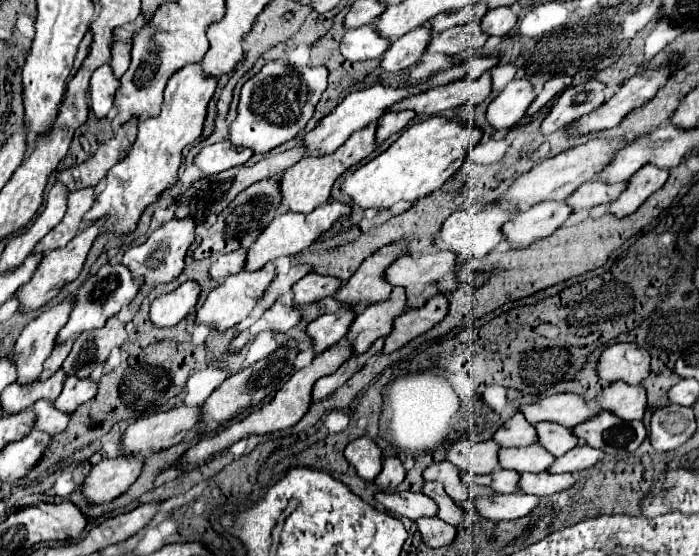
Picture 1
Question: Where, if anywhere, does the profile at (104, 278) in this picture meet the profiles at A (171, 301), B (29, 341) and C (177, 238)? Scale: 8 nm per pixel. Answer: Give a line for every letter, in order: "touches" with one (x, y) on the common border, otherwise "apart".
A: apart
B: touches (65, 323)
C: touches (131, 273)

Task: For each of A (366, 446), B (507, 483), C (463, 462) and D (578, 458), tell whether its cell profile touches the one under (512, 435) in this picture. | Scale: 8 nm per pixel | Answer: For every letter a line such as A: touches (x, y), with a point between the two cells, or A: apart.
A: apart
B: apart
C: touches (497, 442)
D: apart

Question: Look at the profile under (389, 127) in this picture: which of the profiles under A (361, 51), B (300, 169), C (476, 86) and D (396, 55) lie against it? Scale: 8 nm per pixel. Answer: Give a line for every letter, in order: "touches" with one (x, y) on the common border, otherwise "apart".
A: apart
B: touches (374, 134)
C: touches (403, 110)
D: apart

